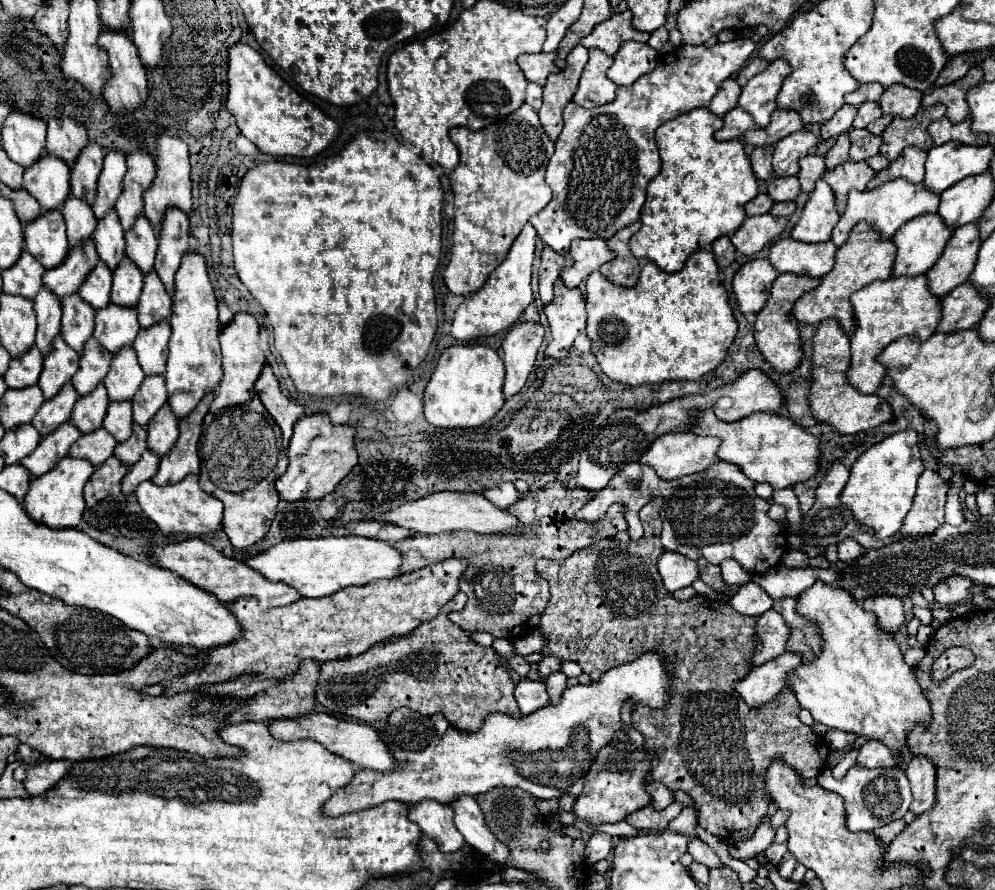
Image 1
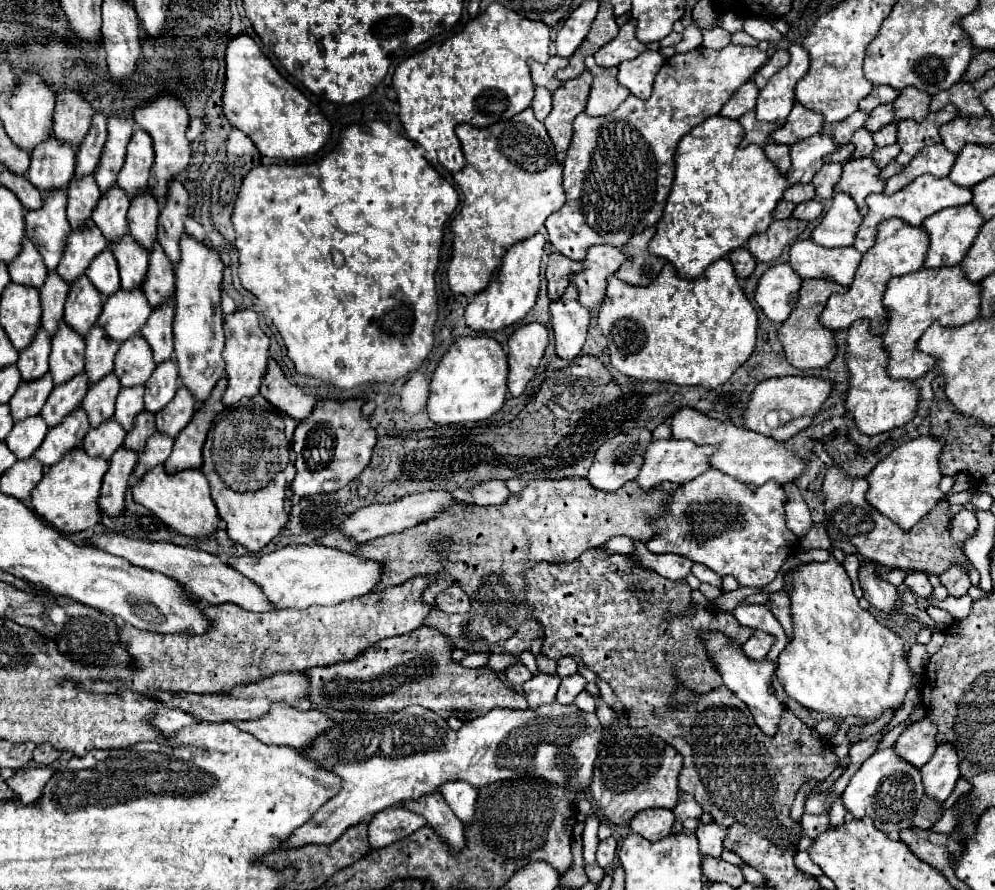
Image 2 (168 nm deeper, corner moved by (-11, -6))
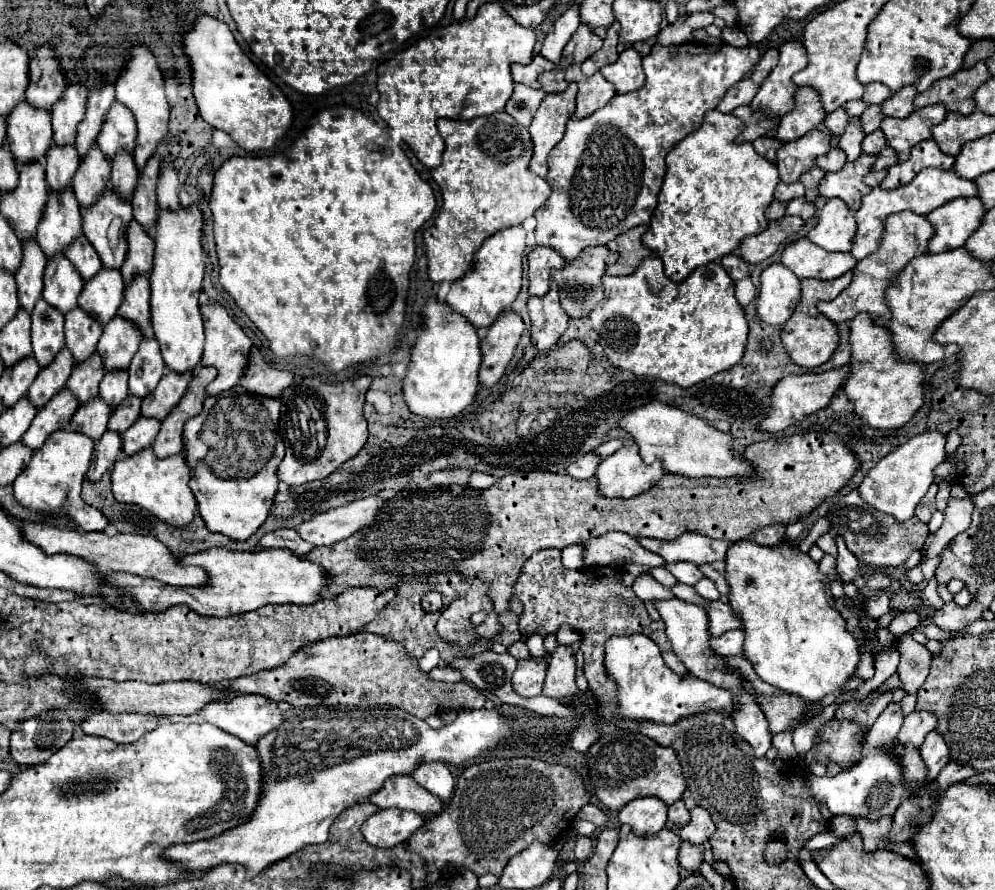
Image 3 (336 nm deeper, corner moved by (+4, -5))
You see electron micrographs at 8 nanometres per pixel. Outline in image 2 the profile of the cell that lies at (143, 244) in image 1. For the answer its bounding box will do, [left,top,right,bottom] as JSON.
[127,192,159,250]

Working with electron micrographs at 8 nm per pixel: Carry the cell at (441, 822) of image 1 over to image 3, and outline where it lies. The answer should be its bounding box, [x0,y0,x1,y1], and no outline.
[370,775,442,815]

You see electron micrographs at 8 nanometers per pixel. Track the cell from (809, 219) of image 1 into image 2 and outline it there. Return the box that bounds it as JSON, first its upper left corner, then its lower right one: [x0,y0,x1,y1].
[811,194,863,248]

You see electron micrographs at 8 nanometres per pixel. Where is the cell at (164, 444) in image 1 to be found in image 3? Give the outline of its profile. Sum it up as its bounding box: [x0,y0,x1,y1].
[142,371,192,421]

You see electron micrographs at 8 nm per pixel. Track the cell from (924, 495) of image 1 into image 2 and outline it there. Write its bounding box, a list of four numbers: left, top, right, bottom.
[823,466,979,585]

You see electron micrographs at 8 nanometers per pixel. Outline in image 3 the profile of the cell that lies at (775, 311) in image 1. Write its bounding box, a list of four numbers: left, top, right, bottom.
[780,271,852,369]

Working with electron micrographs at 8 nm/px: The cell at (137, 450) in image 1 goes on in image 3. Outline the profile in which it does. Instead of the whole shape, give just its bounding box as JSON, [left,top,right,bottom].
[108,397,140,433]

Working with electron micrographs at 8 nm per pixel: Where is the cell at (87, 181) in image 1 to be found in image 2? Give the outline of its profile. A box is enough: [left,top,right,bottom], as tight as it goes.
[75,112,107,178]

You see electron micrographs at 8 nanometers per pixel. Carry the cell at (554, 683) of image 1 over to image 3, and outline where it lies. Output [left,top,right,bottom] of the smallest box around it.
[542,645,578,701]

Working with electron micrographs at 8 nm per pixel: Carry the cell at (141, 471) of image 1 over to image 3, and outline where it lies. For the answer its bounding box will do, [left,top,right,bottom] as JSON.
[122,417,160,457]

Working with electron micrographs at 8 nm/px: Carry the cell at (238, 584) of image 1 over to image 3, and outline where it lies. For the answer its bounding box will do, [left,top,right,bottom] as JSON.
[22,523,208,587]

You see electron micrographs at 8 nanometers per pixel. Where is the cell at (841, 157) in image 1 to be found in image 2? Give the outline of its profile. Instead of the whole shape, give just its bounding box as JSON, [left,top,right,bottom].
[851,128,875,158]

